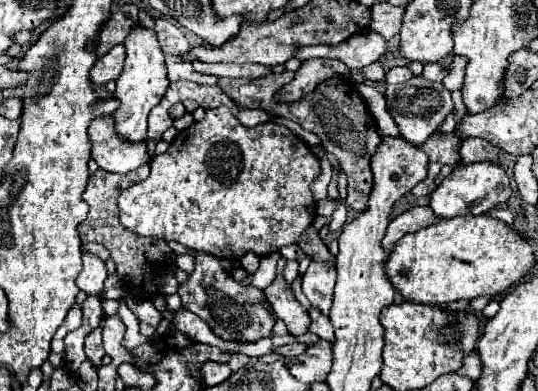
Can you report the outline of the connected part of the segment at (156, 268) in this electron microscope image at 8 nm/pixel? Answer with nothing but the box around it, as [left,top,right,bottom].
[79,163,177,297]

